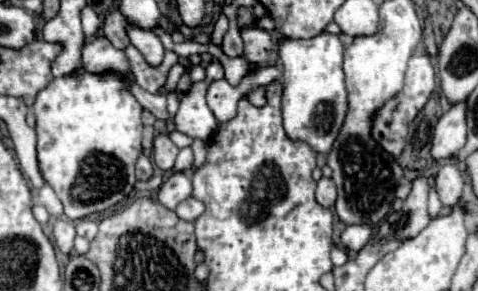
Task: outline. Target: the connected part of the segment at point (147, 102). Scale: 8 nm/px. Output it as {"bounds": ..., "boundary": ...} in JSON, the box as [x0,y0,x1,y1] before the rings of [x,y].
{"bounds":[131,85,173,123],"boundary":[[[131,85],[131,91],[133,91],[133,95],[141,101],[143,109],[151,111],[157,119],[161,119],[161,121],[165,121],[165,123],[173,123],[173,115],[169,115],[169,111],[167,111],[167,107],[165,107],[165,105],[167,105],[165,93],[149,93],[149,91],[141,89],[139,85]]]}

